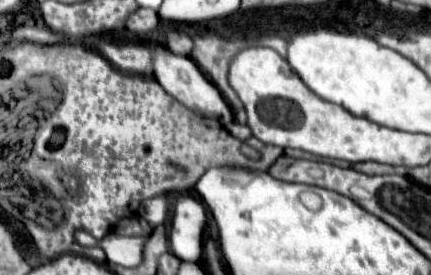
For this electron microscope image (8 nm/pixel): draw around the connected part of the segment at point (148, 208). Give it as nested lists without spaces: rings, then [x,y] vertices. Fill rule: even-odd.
[[[163,193],[157,196],[157,198],[145,200],[143,204],[139,206],[139,216],[143,216],[151,226],[162,224],[167,218],[170,202],[170,193]]]

